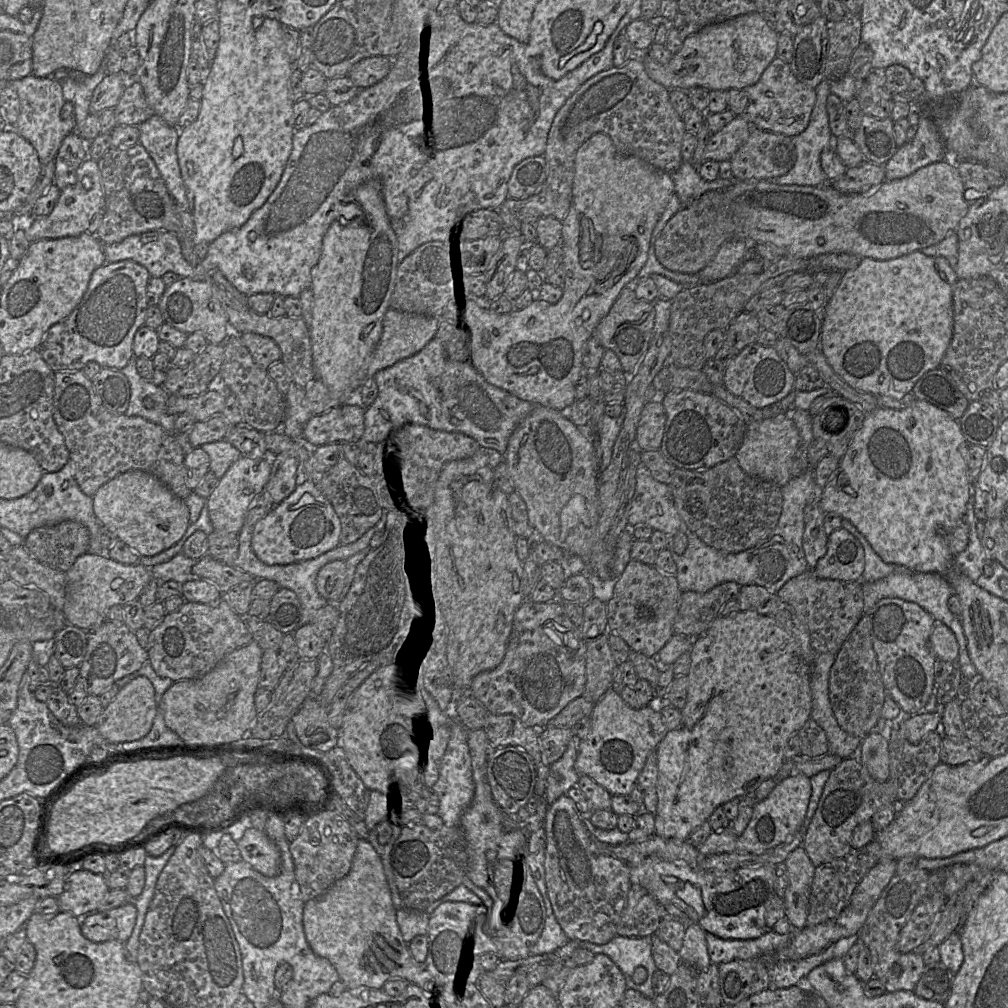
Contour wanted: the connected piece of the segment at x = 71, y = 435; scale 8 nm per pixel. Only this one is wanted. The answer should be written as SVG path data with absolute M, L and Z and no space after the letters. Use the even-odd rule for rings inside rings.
M82 370L54 372L53 418L63 435L69 451L69 459L75 463L75 477L81 491L93 497L96 491L117 475L129 470L142 470L156 476L178 498L185 500L192 491L186 485L185 452L174 433L139 416L127 416L109 412L96 393L91 380Z

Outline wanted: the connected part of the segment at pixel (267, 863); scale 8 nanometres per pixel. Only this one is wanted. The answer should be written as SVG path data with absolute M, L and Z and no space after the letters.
M247 829L237 843L242 861L266 877L275 877L280 872L281 854L276 844L265 831Z

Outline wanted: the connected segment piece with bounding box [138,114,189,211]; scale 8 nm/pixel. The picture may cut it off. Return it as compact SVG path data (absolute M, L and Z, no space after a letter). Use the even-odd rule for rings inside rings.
M156 114L138 127L139 143L155 162L172 198L178 207L189 211L189 200L177 156L180 130L169 125Z

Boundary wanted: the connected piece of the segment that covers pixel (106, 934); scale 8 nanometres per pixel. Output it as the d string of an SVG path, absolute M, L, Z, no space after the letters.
M134 901L103 911L93 912L81 919L81 932L83 936L95 943L116 940L126 943L130 938L137 917L137 908Z

